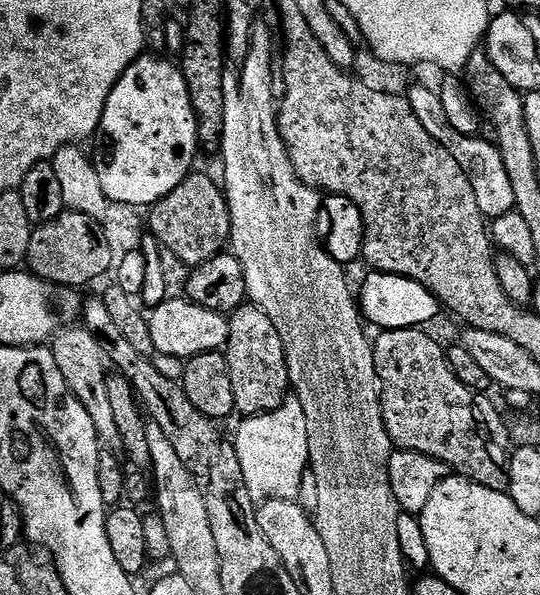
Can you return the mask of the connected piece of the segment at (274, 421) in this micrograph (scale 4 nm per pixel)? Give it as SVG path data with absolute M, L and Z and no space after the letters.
M287 394L286 400L276 408L263 415L251 415L241 420L238 432L232 435L236 457L240 457L240 469L244 469L244 485L256 501L267 499L293 499L301 503L305 511L317 512L320 493L314 480L314 472L309 470L310 450L308 449L308 421L304 417L304 405L300 405L298 396Z

